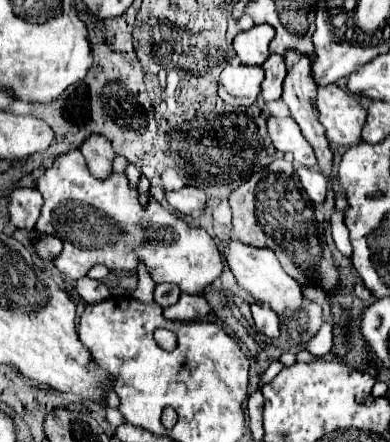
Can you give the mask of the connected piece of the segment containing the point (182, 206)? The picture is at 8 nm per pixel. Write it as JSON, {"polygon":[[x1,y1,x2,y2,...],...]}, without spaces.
{"polygon":[[184,187,180,191,166,193,166,199,182,215,196,215,196,213,200,213,202,209,206,209,206,201,208,201,204,191,196,189,196,187]]}

